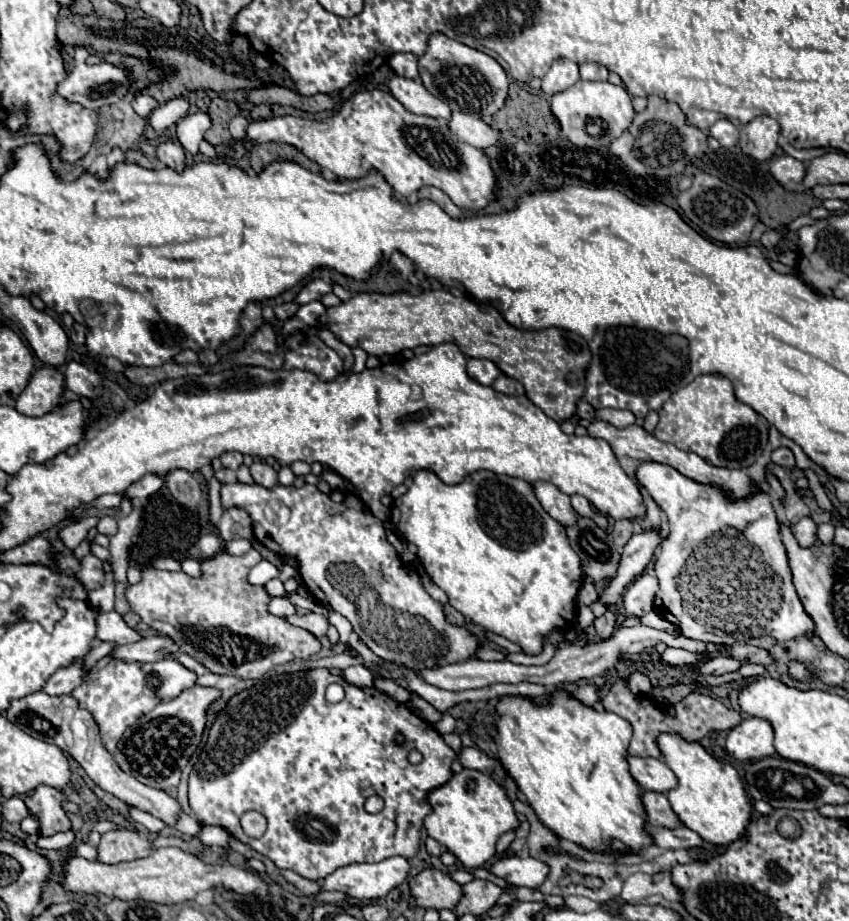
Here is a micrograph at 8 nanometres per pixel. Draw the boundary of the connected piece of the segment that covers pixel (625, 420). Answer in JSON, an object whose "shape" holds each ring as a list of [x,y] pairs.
{"shape":[[[599,409],[597,419],[607,421],[607,423],[619,427],[619,429],[635,423],[635,415],[631,411],[619,411],[619,409]]]}

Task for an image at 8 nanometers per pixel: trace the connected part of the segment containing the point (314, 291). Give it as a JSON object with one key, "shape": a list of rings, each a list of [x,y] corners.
{"shape":[[[313,279],[313,281],[309,281],[309,283],[301,289],[301,293],[297,295],[295,301],[297,301],[299,305],[305,305],[305,303],[311,303],[311,301],[321,299],[321,297],[327,295],[327,293],[331,293],[331,285],[325,283],[325,281],[321,281],[321,279]]]}

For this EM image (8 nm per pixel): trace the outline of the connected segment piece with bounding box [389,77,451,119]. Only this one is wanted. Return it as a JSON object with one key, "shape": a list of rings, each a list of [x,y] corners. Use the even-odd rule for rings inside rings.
{"shape":[[[393,77],[389,81],[389,89],[395,95],[395,99],[415,115],[427,115],[433,119],[451,117],[451,109],[441,99],[431,95],[421,83],[413,79]]]}

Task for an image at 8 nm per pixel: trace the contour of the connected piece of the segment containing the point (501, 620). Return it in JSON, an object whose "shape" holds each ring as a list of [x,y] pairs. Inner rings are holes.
{"shape":[[[421,469],[415,473],[407,493],[393,501],[391,523],[407,543],[417,545],[417,557],[425,571],[447,593],[457,611],[483,629],[521,645],[525,653],[539,653],[543,635],[573,623],[575,595],[583,581],[579,557],[567,541],[565,527],[549,517],[527,481],[475,471],[457,485],[445,485],[435,473]]]}

